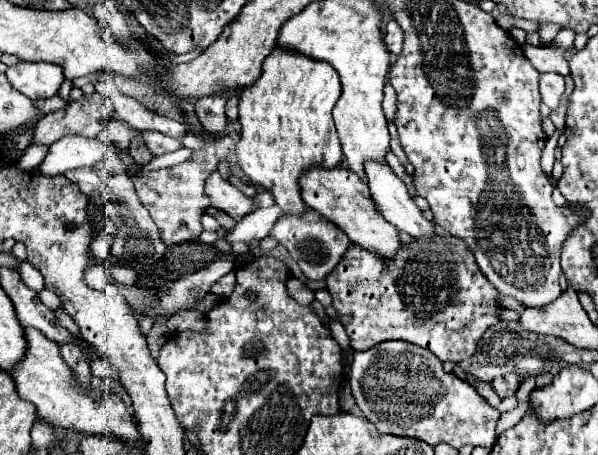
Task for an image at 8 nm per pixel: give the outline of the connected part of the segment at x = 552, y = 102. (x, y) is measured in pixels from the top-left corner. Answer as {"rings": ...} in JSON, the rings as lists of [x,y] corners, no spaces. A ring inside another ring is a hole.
{"rings":[[[541,74],[539,78],[539,92],[541,92],[541,100],[551,108],[555,110],[559,106],[559,100],[561,100],[561,94],[565,92],[565,82],[563,82],[563,76],[561,74]]]}

